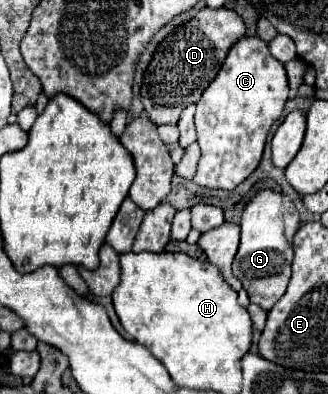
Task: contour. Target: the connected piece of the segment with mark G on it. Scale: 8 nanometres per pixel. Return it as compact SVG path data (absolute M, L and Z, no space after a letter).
M261 190L243 210L241 244L233 260L233 274L241 280L243 290L249 294L249 300L261 306L265 312L269 312L287 290L293 260L293 236L297 230L299 214L285 194Z

